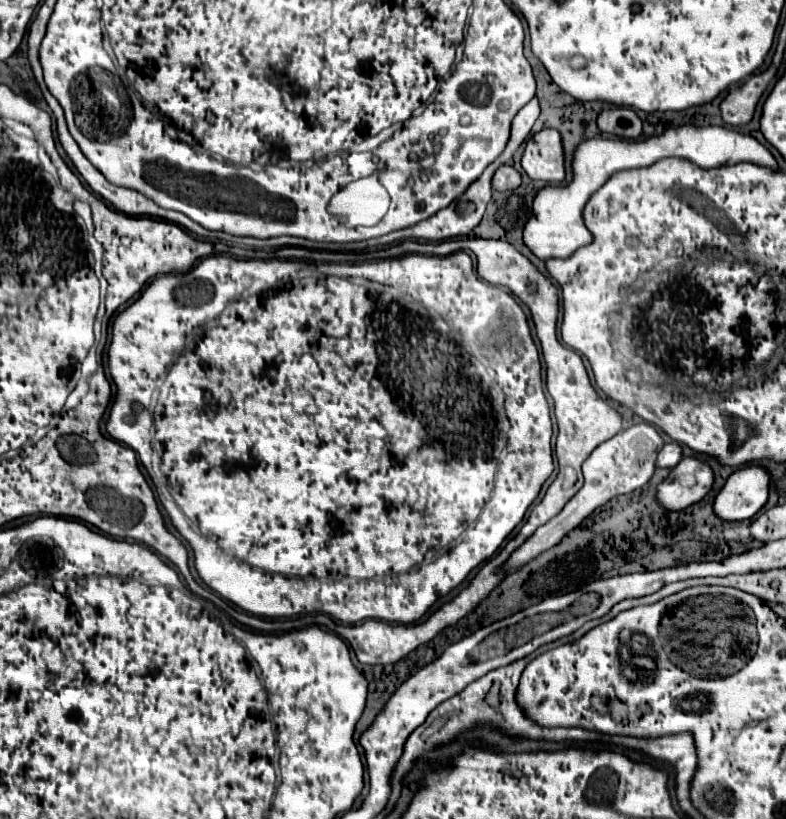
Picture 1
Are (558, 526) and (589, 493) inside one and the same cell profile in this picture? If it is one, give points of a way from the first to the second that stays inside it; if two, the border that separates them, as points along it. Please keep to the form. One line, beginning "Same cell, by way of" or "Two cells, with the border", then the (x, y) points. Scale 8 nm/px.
Same cell, by way of (577, 513)

